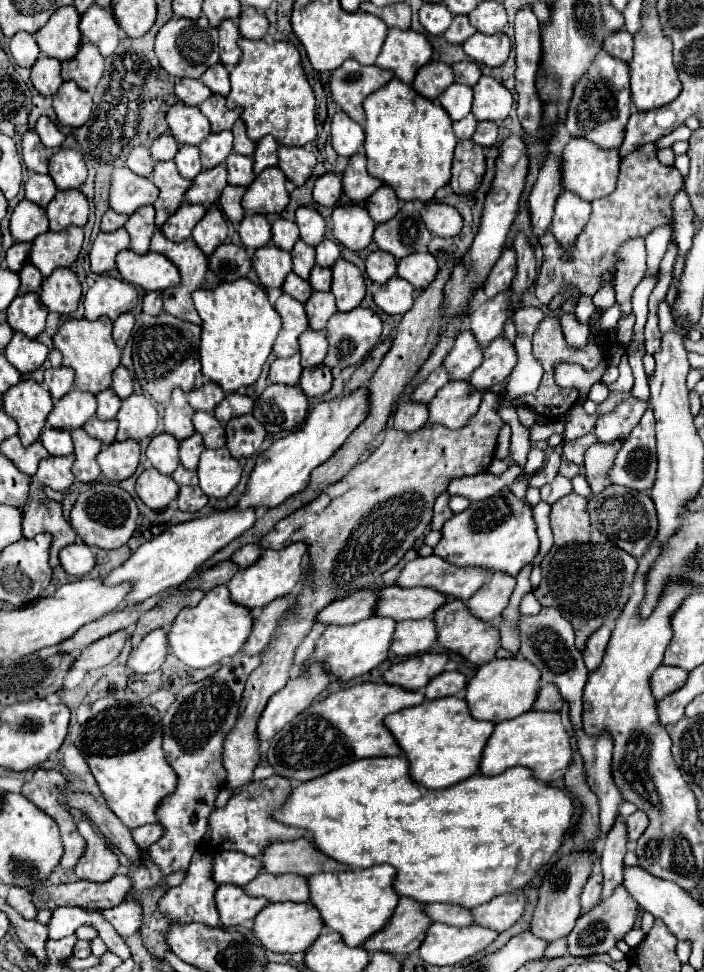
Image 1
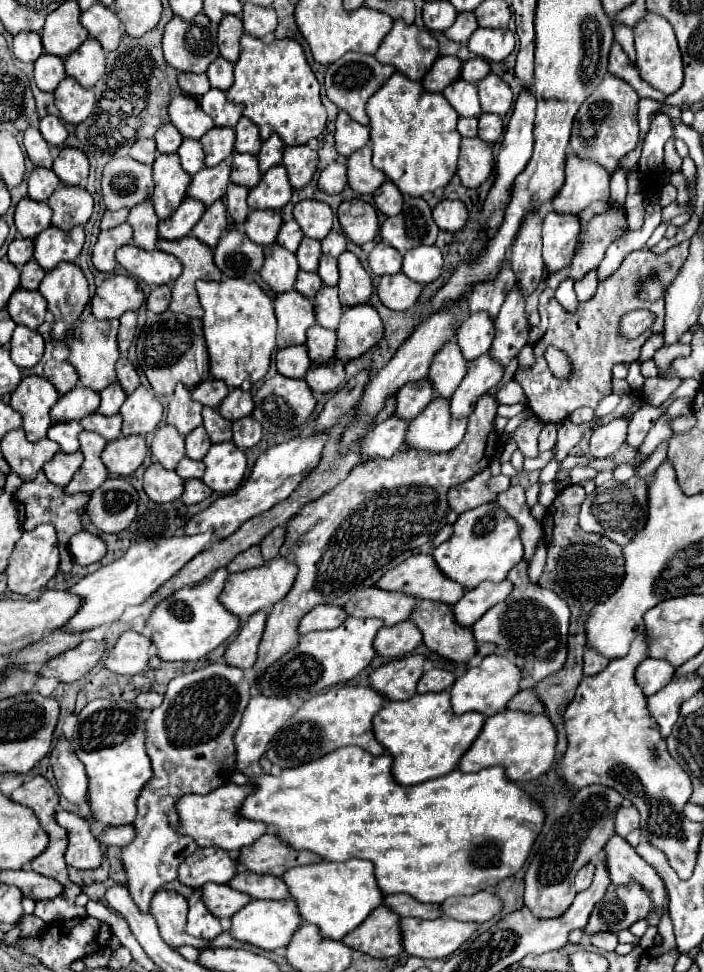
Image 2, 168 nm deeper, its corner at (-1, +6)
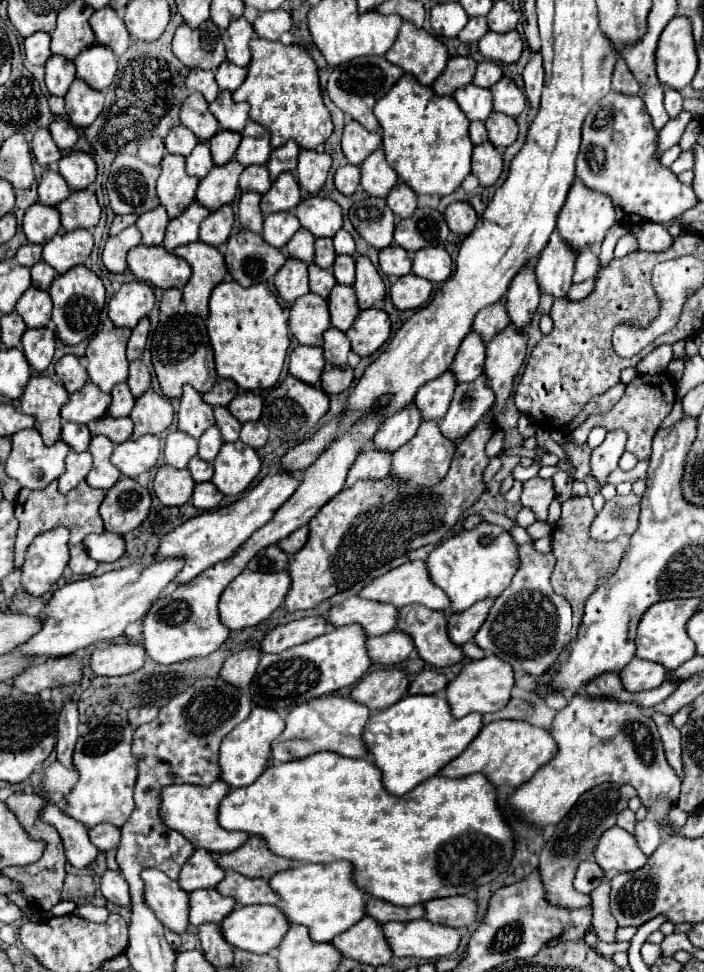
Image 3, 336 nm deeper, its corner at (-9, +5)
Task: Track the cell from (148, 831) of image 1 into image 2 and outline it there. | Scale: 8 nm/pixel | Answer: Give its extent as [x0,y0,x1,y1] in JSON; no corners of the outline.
[98,824,134,846]

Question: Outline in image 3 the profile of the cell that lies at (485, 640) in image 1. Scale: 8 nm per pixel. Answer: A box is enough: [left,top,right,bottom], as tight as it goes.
[398,605,464,667]

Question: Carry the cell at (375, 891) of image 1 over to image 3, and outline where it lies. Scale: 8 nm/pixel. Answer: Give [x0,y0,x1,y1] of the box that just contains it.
[268,861,364,941]

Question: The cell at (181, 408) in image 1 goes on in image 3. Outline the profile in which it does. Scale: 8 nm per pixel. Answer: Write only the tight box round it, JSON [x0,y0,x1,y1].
[178,385,212,439]

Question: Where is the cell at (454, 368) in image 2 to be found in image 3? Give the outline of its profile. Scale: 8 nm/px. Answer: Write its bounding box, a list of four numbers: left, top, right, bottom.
[414,371,456,421]

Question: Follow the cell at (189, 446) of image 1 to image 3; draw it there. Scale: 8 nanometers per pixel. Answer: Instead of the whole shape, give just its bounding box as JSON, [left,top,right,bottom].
[198,425,224,461]

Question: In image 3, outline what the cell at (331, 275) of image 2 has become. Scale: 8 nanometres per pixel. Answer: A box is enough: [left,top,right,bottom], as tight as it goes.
[334,255,356,285]

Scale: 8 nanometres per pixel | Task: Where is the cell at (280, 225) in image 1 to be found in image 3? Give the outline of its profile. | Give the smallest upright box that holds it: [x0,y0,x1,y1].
[286,229,314,263]

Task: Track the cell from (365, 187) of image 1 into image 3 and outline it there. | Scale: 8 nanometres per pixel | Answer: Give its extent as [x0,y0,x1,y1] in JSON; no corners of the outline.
[362,149,398,197]

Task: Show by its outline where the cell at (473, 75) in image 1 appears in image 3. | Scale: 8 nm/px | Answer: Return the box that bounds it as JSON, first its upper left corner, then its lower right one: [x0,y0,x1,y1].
[474,61,502,87]

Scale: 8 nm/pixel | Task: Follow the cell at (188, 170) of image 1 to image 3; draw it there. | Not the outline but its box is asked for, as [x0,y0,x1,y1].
[186,143,214,179]

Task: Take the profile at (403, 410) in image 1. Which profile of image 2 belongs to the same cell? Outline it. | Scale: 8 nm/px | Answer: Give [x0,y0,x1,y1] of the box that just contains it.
[362,418,410,460]

